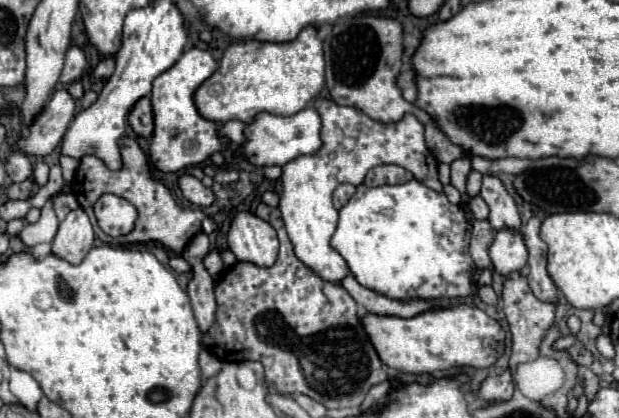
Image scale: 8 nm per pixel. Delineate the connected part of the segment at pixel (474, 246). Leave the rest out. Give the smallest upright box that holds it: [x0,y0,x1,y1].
[471,221,495,269]

